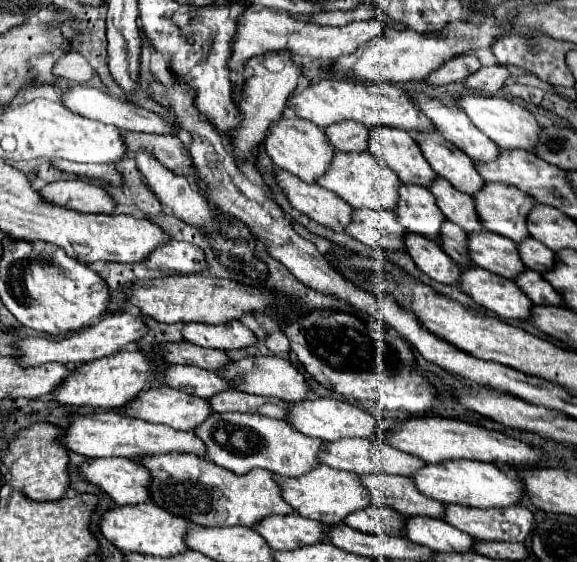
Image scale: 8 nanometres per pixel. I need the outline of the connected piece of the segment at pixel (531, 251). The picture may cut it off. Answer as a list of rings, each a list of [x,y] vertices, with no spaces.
[[[526,238],[524,242],[518,242],[516,248],[522,264],[530,270],[538,270],[540,274],[544,274],[554,266],[554,252],[534,238]]]

